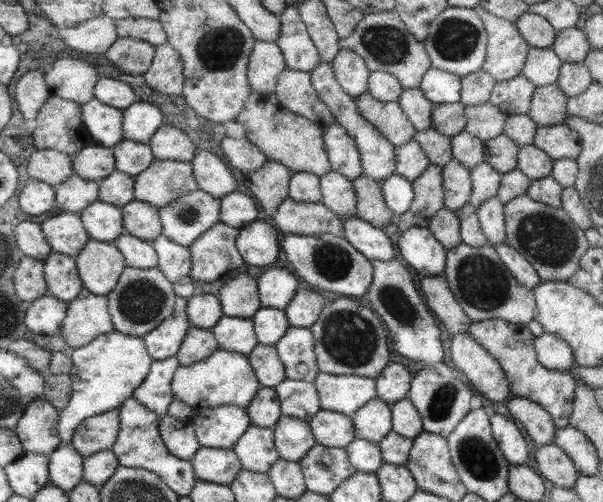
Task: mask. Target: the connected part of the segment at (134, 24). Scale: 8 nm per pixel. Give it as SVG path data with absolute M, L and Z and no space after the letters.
M127 18L116 20L120 37L133 37L148 41L155 46L168 42L167 32L158 19Z

